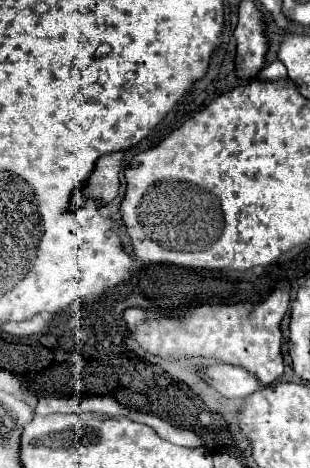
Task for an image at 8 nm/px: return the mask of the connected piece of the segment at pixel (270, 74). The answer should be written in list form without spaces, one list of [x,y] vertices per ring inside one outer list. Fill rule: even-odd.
[[[277,59],[264,67],[258,77],[261,80],[275,81],[287,77],[287,70],[285,66]]]

